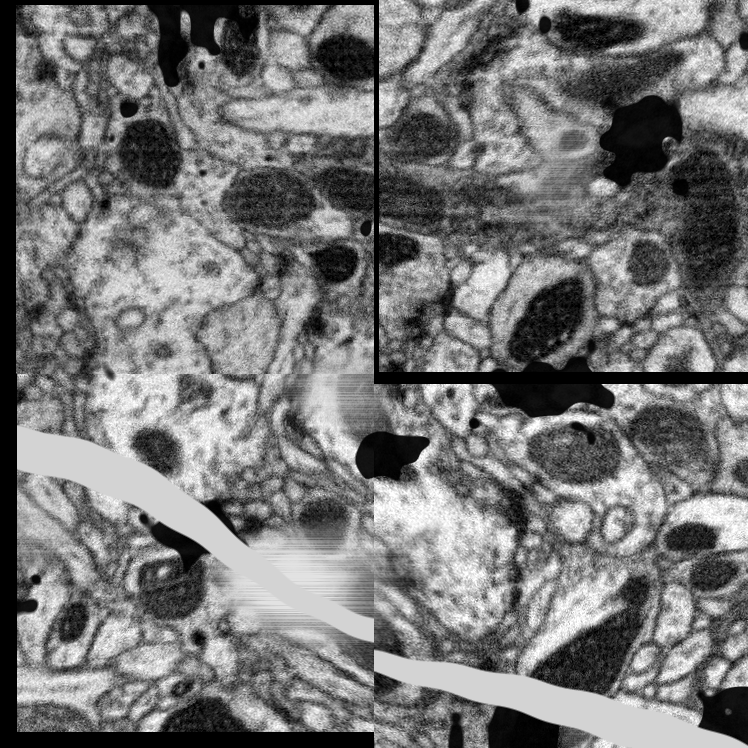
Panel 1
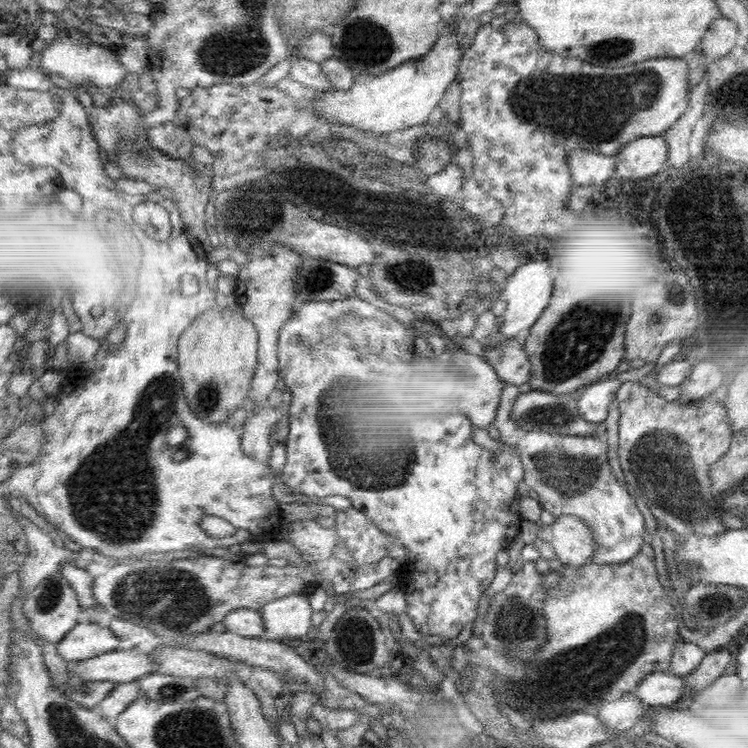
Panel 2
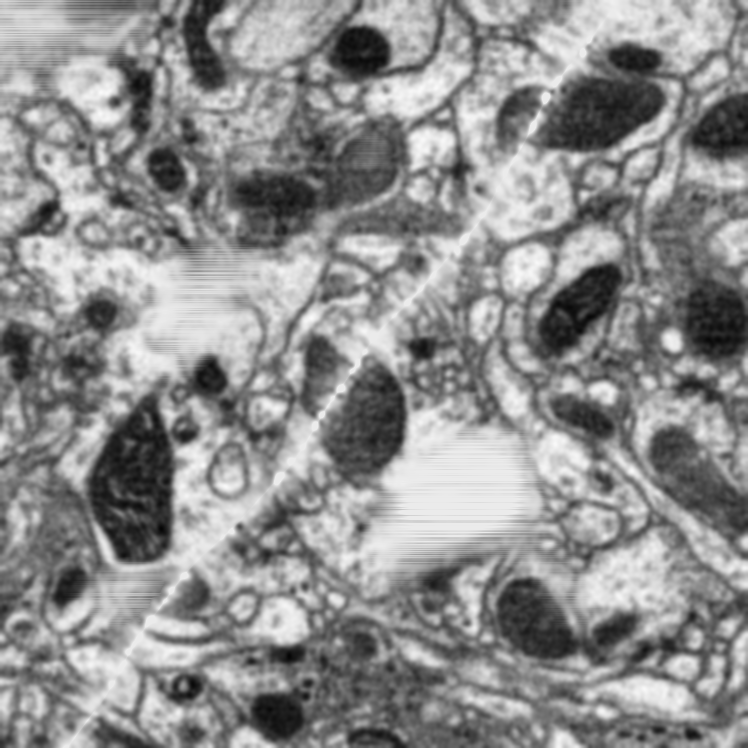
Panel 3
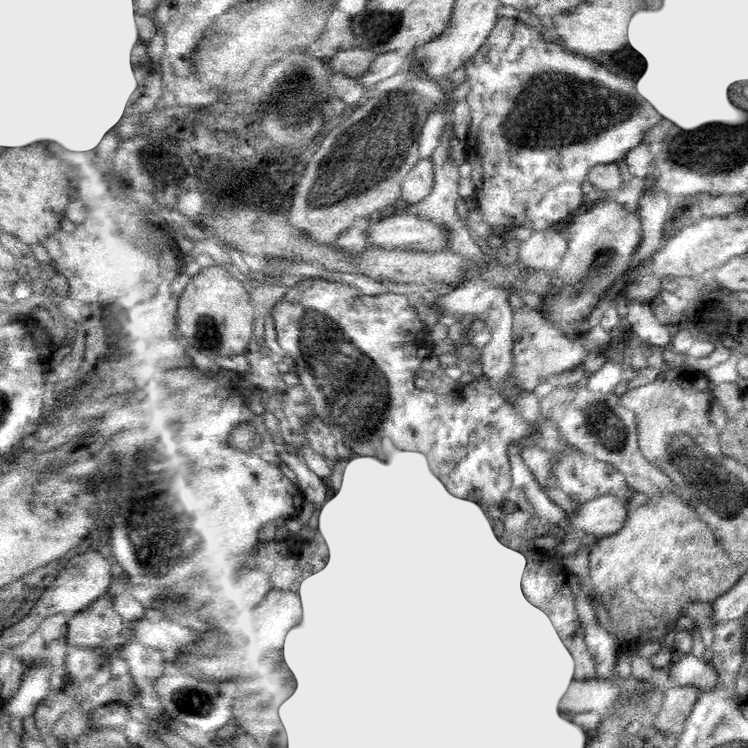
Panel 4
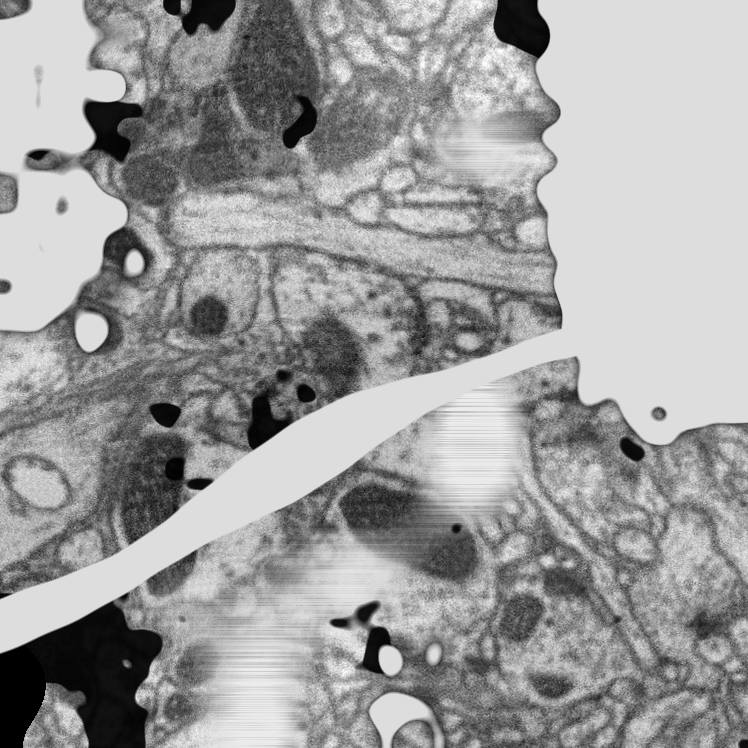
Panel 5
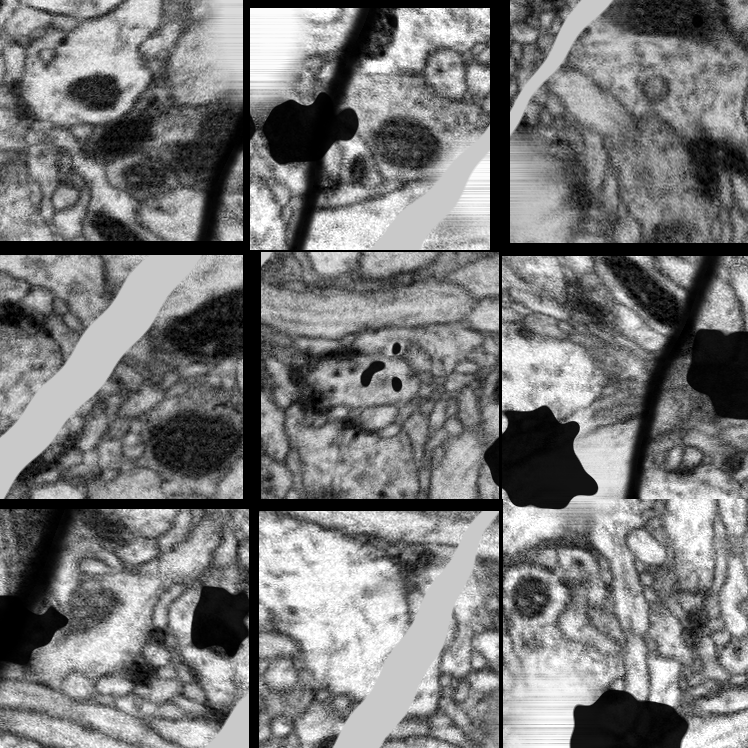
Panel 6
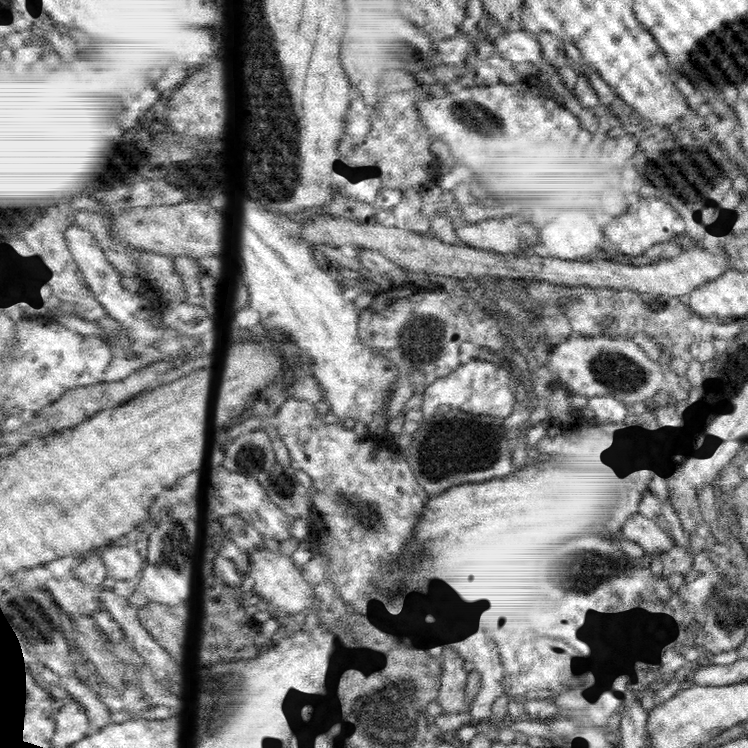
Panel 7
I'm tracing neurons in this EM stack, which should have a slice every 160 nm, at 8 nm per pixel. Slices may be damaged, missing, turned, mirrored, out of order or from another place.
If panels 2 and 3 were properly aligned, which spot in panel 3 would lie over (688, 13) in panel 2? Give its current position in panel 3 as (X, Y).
(693, 27)

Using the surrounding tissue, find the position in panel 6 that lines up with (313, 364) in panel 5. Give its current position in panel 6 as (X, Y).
(301, 664)

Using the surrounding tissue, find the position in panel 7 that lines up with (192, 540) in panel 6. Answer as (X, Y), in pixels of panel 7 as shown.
(473, 42)

